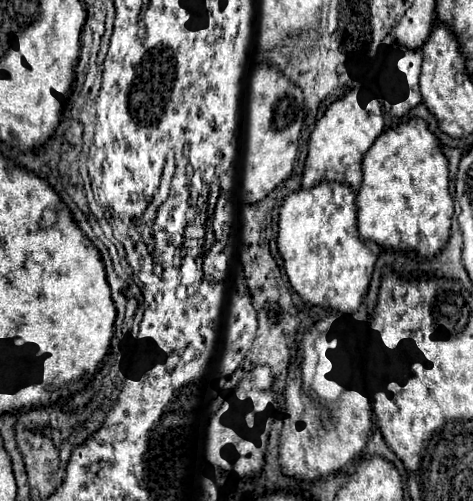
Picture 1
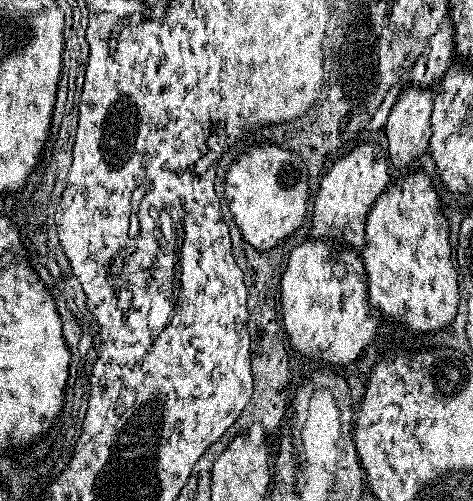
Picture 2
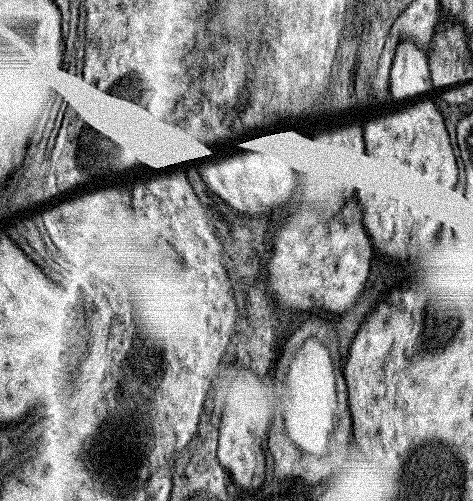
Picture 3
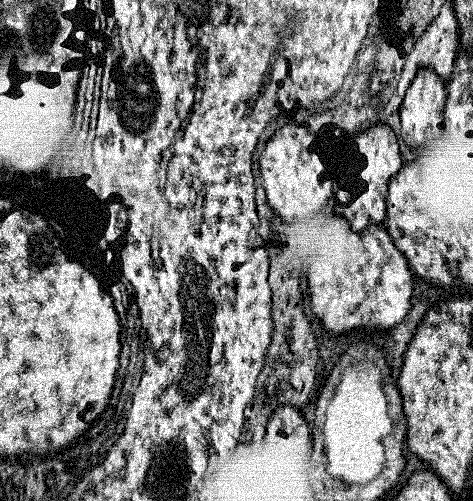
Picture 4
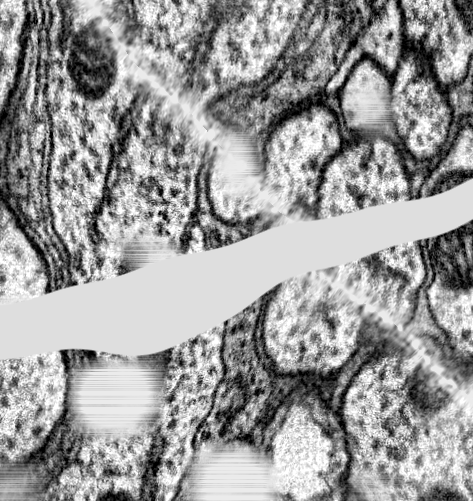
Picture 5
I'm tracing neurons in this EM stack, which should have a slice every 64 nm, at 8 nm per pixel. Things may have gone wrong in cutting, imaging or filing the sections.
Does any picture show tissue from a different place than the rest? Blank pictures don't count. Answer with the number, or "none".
none

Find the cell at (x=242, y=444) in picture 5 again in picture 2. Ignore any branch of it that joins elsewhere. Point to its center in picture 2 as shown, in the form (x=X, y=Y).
(x=240, y=477)

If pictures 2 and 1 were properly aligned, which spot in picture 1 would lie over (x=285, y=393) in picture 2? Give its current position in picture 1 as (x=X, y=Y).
(x=293, y=339)

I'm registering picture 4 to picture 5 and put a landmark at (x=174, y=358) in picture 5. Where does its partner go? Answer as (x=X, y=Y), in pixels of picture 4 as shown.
(x=216, y=303)

